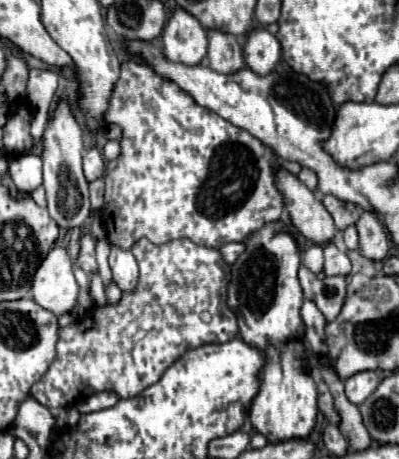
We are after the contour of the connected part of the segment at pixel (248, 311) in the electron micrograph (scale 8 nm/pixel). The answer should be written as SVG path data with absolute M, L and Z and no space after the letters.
M283 219L271 221L259 229L259 233L251 233L247 241L241 241L245 251L239 255L239 261L231 265L231 279L227 285L227 307L243 319L249 327L249 333L241 333L245 343L263 351L265 365L259 371L259 391L251 401L249 419L255 431L263 433L271 443L291 439L291 437L309 437L311 429L315 427L317 419L317 387L311 377L311 357L305 345L303 333L303 319L301 319L301 305L303 305L303 289L299 285L299 265L301 265L301 251L295 237L289 233L287 223Z

